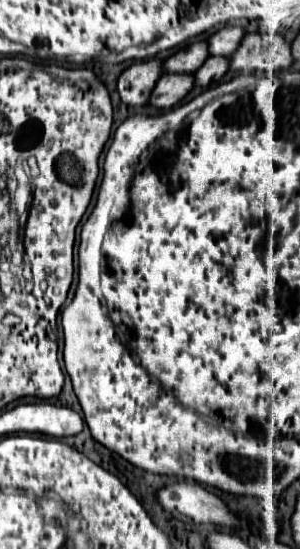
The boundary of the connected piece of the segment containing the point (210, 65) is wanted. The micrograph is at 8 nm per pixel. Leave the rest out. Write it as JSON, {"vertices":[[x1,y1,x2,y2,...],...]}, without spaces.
{"vertices":[[208,57,206,63,196,71,196,85,198,87,208,87,218,83,230,65,230,57]]}

